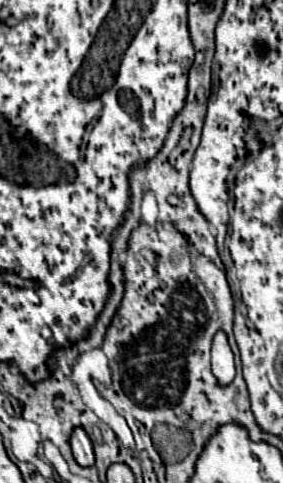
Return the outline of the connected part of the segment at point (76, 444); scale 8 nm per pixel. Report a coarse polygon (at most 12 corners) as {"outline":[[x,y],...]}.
{"outline":[[81,426],[73,428],[71,448],[77,464],[95,464],[93,444]]}

